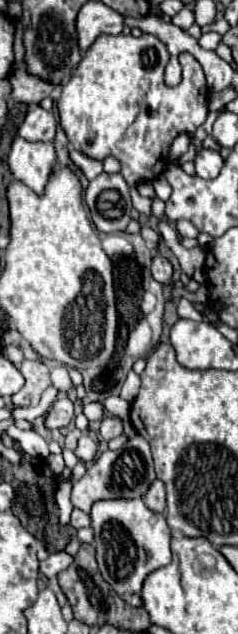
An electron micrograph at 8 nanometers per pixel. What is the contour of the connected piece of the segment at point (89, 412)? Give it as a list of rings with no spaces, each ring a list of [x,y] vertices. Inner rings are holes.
[[[88,403],[84,405],[84,415],[90,419],[90,421],[98,421],[102,419],[104,415],[104,407],[100,403]]]

